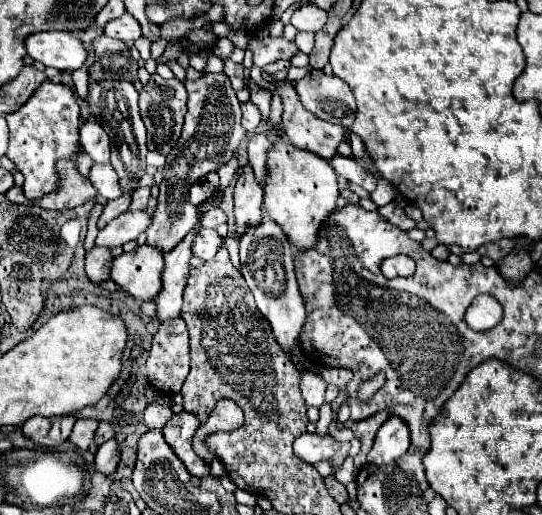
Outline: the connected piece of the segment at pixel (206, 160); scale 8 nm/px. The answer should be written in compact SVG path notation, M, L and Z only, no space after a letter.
M224 72L204 74L196 82L186 80L184 86L188 90L188 112L182 136L178 138L178 146L174 146L174 150L166 156L158 206L152 214L150 226L144 232L146 244L156 246L164 254L182 242L198 222L198 208L192 206L188 198L190 186L208 172L216 172L220 166L228 164L246 136L246 130L242 130L240 124L240 102L236 100L236 92Z

